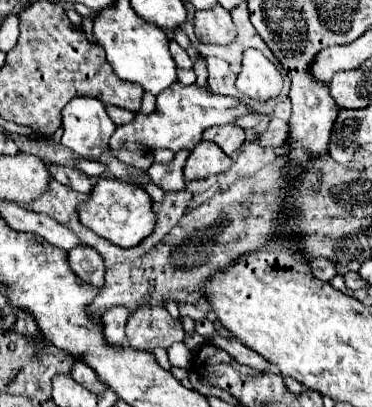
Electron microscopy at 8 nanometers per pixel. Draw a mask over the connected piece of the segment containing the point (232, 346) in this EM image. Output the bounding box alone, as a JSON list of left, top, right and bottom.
[207,333,269,373]

